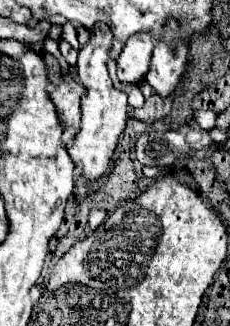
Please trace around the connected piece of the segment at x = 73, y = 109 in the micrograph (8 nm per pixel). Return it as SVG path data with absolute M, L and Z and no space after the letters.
M78 81L60 83L50 93L50 97L58 109L60 123L64 125L64 135L62 135L64 143L74 139L74 135L80 129L80 99L82 99L82 95L86 95L86 87Z

